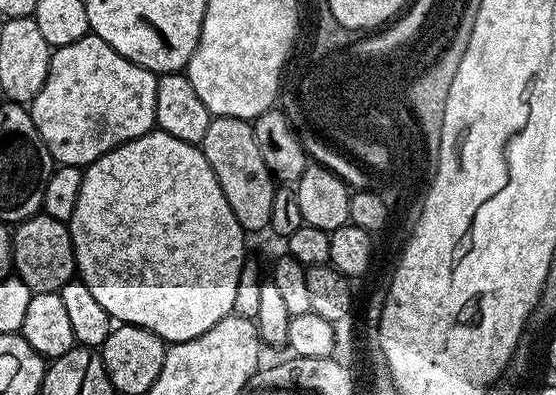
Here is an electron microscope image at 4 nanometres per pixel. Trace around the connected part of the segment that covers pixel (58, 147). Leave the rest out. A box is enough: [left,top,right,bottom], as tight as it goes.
[30,35,157,171]

